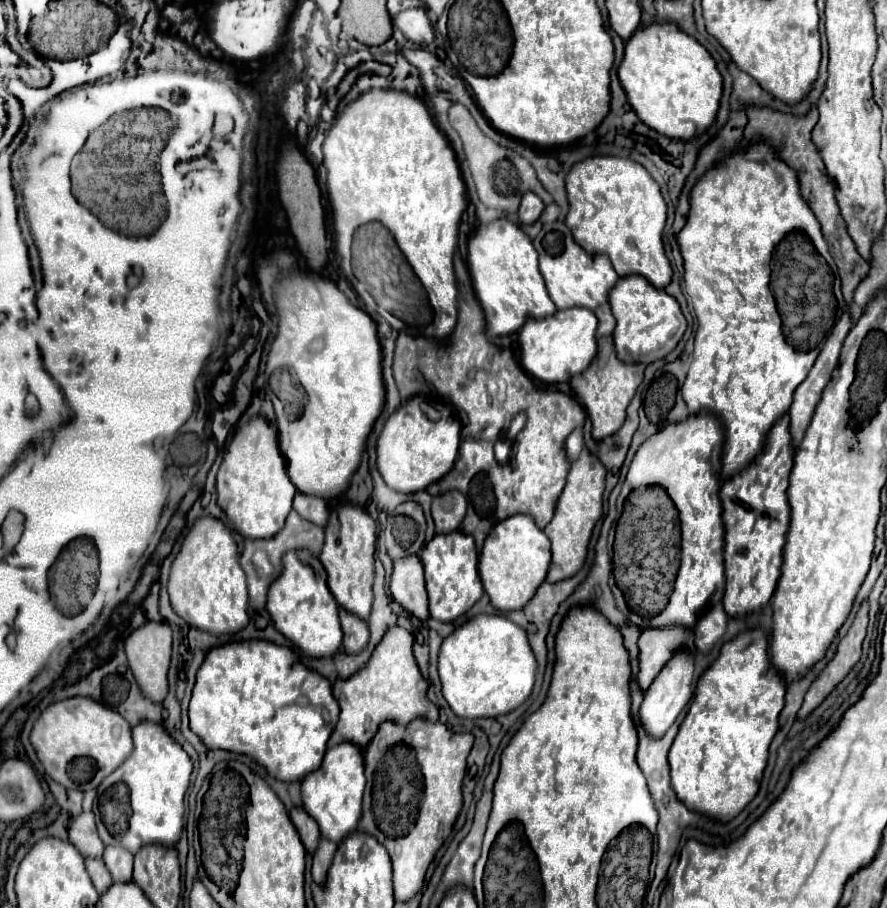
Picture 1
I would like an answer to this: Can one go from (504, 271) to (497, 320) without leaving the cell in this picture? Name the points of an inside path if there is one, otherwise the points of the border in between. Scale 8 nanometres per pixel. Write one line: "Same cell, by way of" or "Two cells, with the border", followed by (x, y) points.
Same cell, by way of (496, 303), (501, 317)

